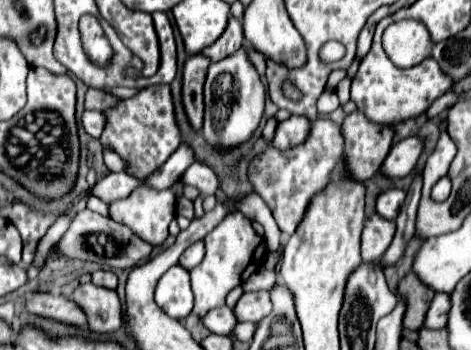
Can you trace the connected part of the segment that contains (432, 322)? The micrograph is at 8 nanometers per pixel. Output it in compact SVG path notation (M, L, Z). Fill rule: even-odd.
M436 293L434 299L432 299L432 305L426 313L426 319L424 319L424 327L428 329L442 329L448 321L448 311L450 311L450 297L448 295L442 295L442 293Z

